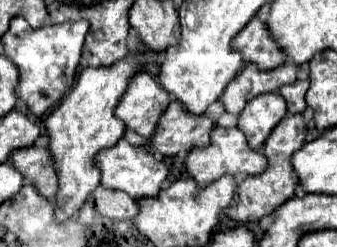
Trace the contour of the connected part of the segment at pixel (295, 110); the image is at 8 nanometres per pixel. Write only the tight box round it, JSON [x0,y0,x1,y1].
[279,80,309,114]

